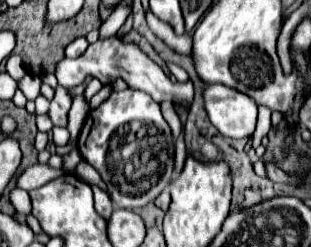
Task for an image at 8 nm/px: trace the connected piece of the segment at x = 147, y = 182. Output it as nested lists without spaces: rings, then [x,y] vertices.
[[[113,91],[107,101],[89,111],[77,145],[83,159],[93,165],[105,181],[113,207],[145,207],[171,183],[175,169],[173,135],[163,121],[159,103],[155,103],[145,91]]]

